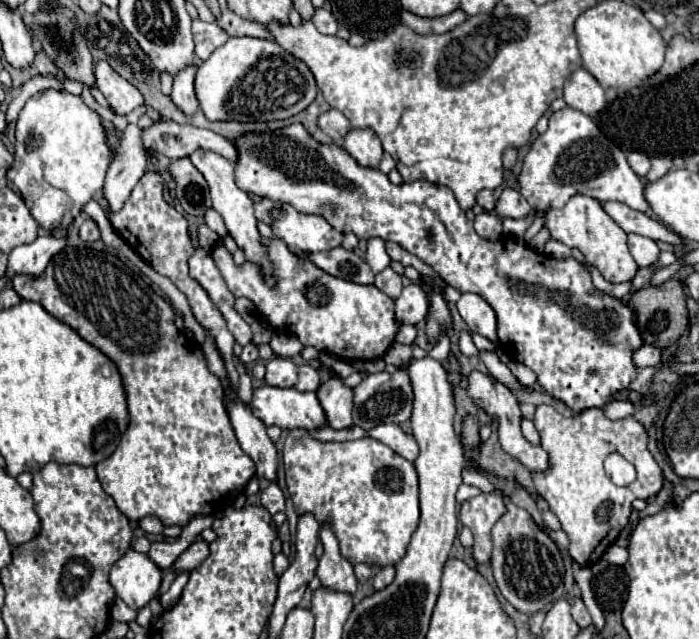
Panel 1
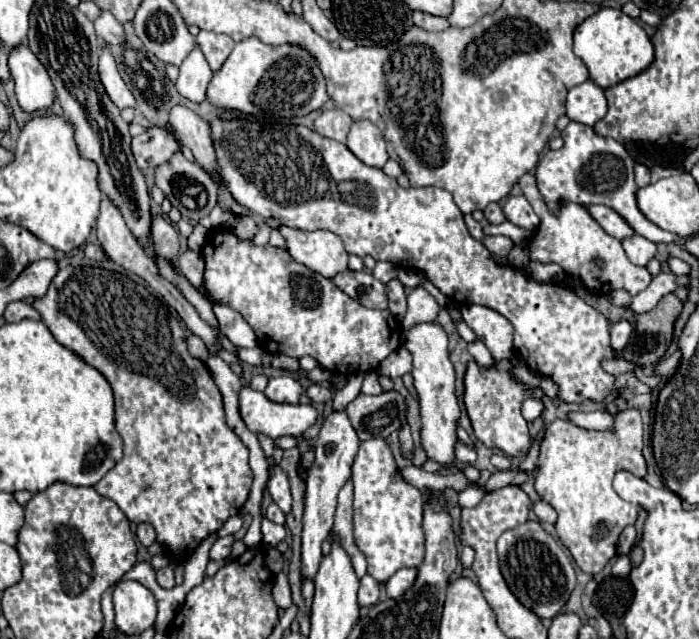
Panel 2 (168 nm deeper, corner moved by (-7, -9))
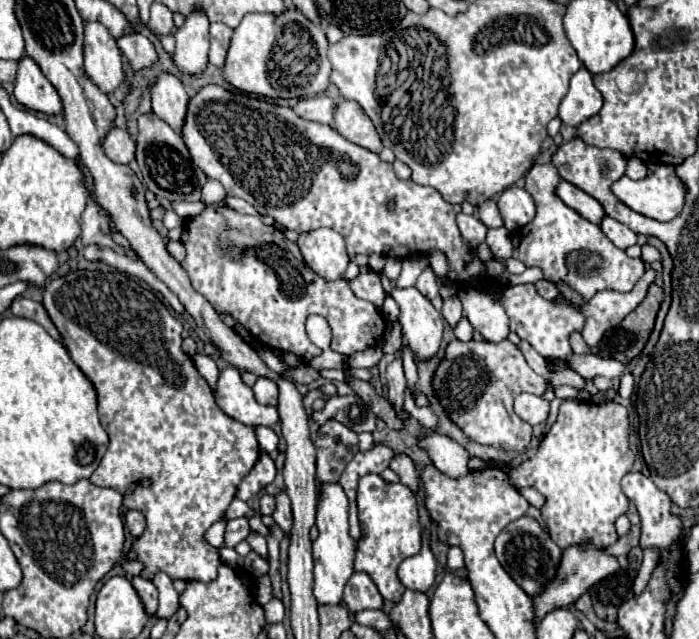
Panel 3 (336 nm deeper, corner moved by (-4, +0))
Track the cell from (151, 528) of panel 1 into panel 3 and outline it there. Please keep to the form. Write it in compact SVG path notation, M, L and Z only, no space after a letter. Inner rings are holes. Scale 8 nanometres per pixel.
M128 510L128 512L126 512L126 528L128 528L128 532L130 532L134 538L138 538L138 536L144 532L144 528L146 528L146 520L144 520L142 512L138 512L138 510Z

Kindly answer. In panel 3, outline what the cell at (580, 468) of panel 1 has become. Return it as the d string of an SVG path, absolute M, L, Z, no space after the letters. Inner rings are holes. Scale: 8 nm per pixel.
M564 400L560 404L558 420L548 430L544 440L540 442L538 452L522 462L520 466L508 472L510 482L514 488L532 486L544 496L544 506L540 508L542 520L546 522L550 538L560 546L568 548L570 544L578 544L584 540L592 540L600 548L608 548L618 540L614 522L618 516L628 512L628 498L620 490L620 480L624 474L630 472L634 464L634 454L628 448L628 412L624 406L616 402L592 404L592 402L578 402L578 400Z

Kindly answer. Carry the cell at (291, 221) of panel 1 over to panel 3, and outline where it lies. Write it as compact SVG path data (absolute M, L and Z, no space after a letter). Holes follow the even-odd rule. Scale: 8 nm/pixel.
M318 228L306 234L300 234L298 248L308 264L324 280L338 280L348 268L348 254L344 238L332 228Z

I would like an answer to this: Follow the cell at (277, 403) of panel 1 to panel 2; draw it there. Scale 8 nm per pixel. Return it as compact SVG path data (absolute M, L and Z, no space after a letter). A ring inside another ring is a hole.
M243 387L239 393L239 409L245 425L255 433L265 433L273 439L283 435L299 437L317 421L313 405L275 403L265 393Z

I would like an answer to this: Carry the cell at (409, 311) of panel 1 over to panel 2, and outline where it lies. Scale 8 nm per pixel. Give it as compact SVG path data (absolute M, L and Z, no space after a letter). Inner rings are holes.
M415 287L411 291L411 295L407 297L407 303L409 303L409 307L403 317L405 331L419 325L419 323L433 323L437 319L439 305L423 287Z

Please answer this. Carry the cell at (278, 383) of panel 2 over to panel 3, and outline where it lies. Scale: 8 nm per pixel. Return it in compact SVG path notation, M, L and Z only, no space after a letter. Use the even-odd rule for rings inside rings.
M258 378L256 384L252 386L252 392L254 392L258 404L276 406L276 402L278 402L278 386L268 378Z

